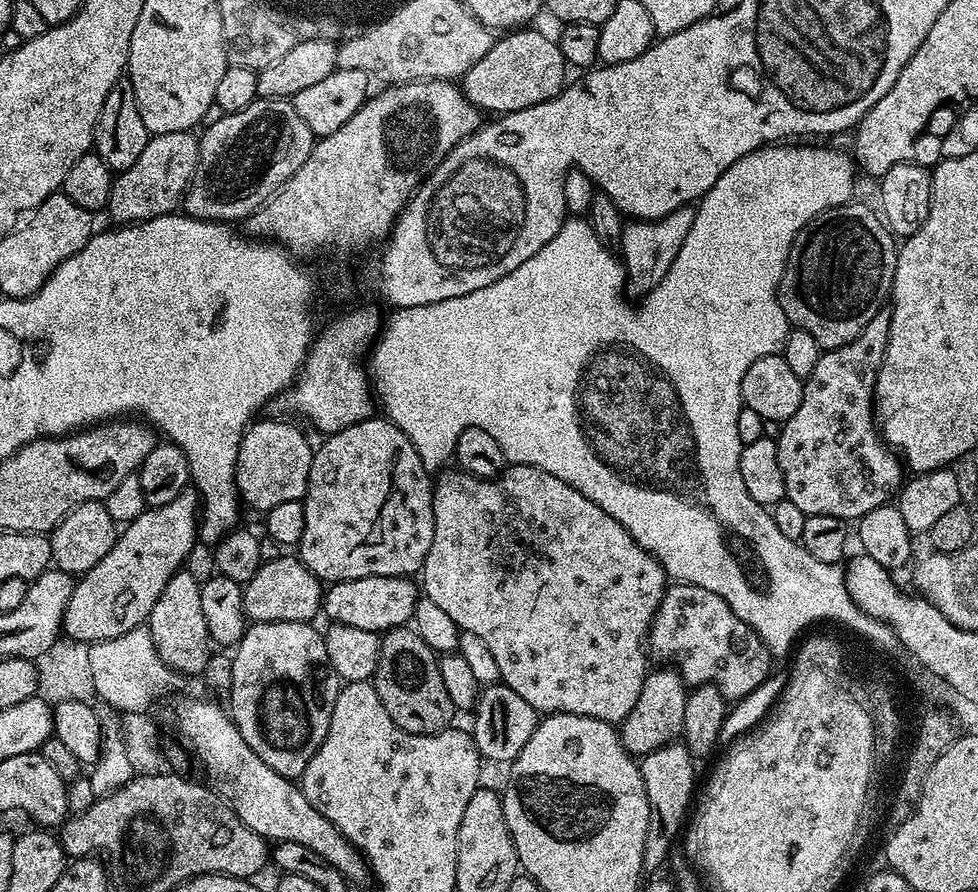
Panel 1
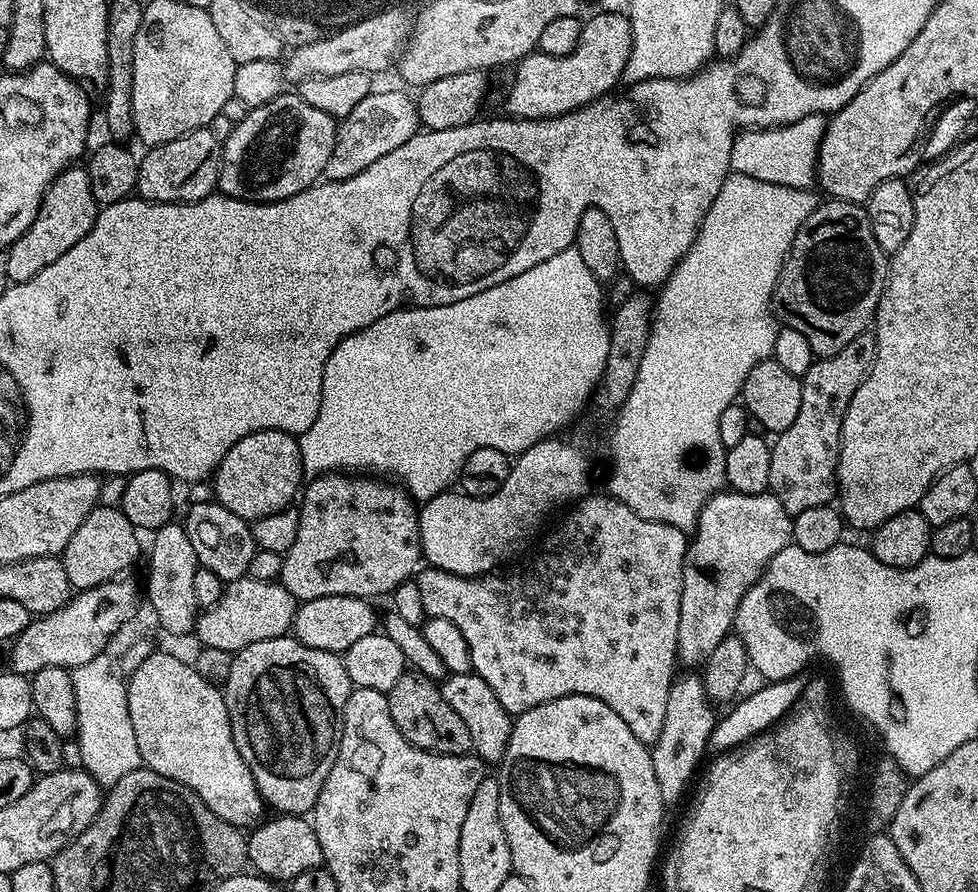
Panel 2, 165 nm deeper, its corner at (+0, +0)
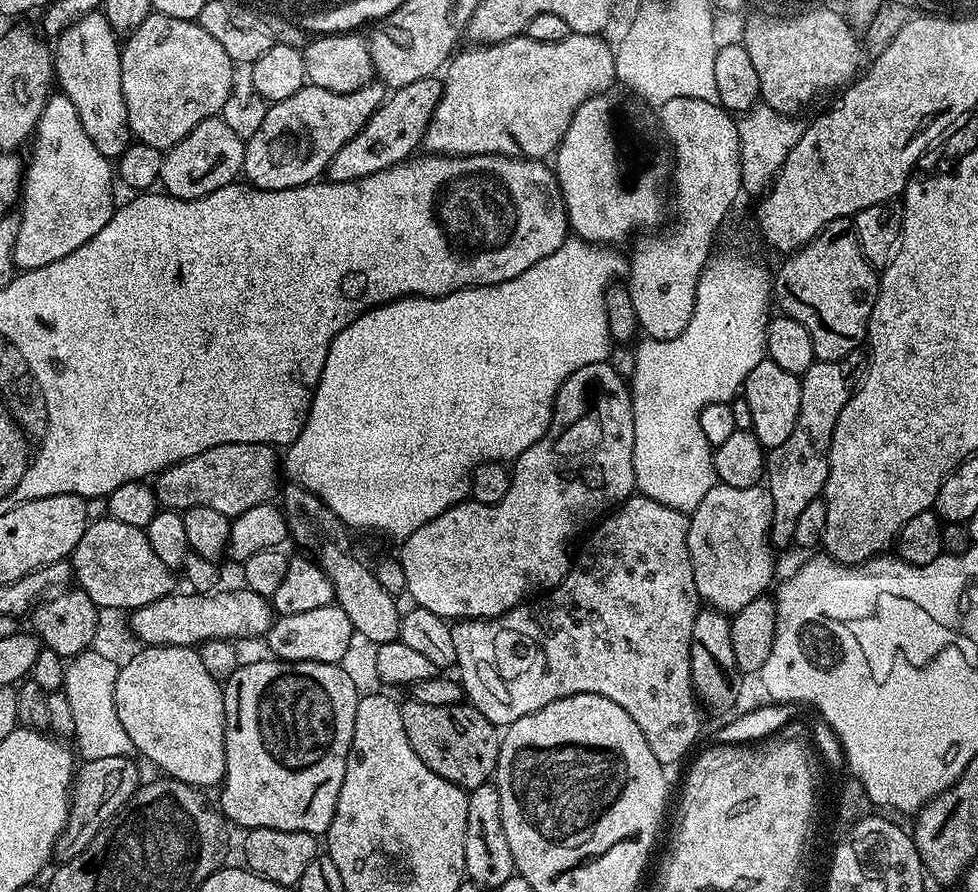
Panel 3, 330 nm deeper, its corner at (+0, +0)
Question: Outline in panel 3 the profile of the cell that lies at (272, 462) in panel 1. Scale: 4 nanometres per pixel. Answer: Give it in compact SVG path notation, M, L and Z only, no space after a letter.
M223 444L210 450L202 450L202 454L194 454L194 458L179 460L174 466L159 473L154 480L156 503L161 509L175 510L181 514L194 506L210 506L210 510L218 510L218 514L226 514L229 518L250 510L250 506L267 504L273 499L272 491L276 488L276 468L278 472L278 452L271 444Z

